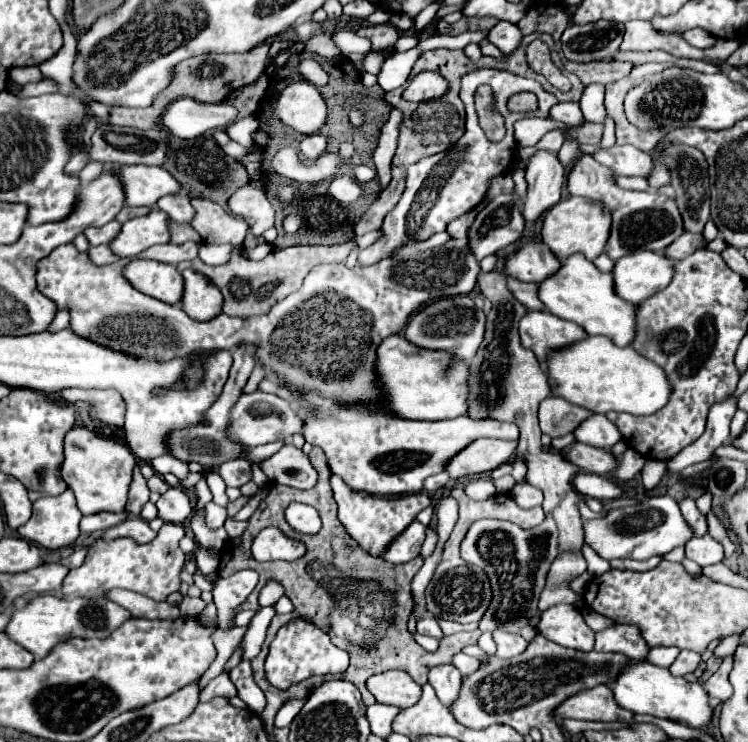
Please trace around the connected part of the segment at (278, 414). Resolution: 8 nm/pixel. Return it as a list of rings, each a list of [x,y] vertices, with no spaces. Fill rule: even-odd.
[[[254,391],[254,393],[244,393],[238,403],[232,409],[232,429],[230,435],[234,441],[240,441],[246,447],[256,447],[272,441],[286,441],[296,433],[302,433],[304,429],[304,419],[280,397]]]

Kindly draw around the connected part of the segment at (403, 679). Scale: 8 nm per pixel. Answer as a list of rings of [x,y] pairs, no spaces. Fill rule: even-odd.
[[[386,671],[368,679],[368,691],[382,705],[394,705],[400,709],[412,707],[422,695],[422,687],[412,681],[404,671]]]

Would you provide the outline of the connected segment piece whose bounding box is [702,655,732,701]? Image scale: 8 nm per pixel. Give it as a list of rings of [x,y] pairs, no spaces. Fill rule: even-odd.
[[[732,655],[726,657],[726,661],[720,665],[716,675],[712,675],[712,679],[708,679],[708,683],[702,683],[708,697],[718,697],[720,701],[726,701],[732,695],[732,685],[728,681],[730,669],[732,669]]]

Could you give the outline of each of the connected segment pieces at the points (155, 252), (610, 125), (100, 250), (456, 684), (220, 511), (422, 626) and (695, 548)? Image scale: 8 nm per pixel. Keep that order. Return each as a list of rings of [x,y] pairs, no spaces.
[[[182,243],[182,245],[156,245],[150,247],[148,251],[142,253],[144,259],[158,259],[160,262],[178,264],[180,261],[188,261],[188,259],[196,259],[198,257],[198,243]]]
[[[606,118],[604,121],[604,132],[600,142],[600,147],[607,149],[615,145],[615,123],[611,118]]]
[[[108,245],[90,247],[86,253],[88,253],[90,261],[94,261],[94,265],[110,265],[110,263],[118,261],[118,257],[112,253],[112,249]]]
[[[440,665],[428,673],[428,683],[434,687],[442,705],[446,705],[450,709],[454,705],[454,699],[460,693],[462,677],[454,665]]]
[[[208,503],[206,505],[206,515],[204,515],[204,521],[210,529],[220,529],[226,521],[226,507],[220,507],[216,503]]]
[[[426,615],[424,619],[418,621],[418,633],[420,635],[428,635],[428,637],[436,637],[436,639],[442,639],[442,631],[440,631],[434,615]]]
[[[704,535],[704,537],[692,537],[688,543],[686,543],[686,557],[696,561],[700,567],[706,567],[706,565],[714,565],[714,563],[720,563],[724,559],[724,549],[722,545],[712,539],[710,535]]]

